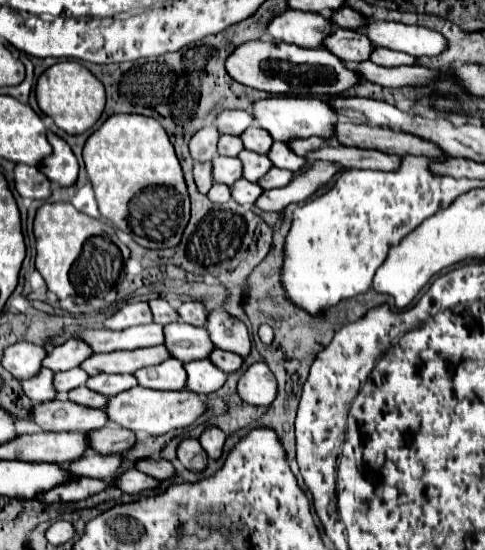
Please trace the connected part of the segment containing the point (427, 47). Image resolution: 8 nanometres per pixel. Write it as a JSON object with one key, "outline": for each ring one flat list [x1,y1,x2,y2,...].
{"outline":[[371,21,367,23,365,33,373,45,403,51,413,57,421,57,421,55,435,57,447,49,447,39,443,37,443,33,421,25]]}

